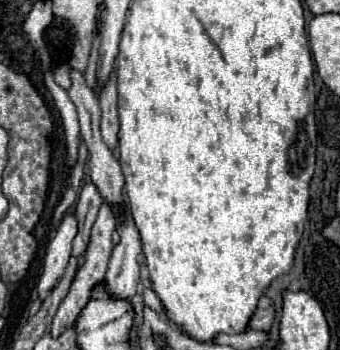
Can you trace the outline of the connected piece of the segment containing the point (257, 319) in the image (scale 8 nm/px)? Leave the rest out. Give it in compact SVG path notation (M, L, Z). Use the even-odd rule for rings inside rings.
M261 297L259 303L257 303L257 309L249 321L249 329L255 329L255 331L269 331L273 323L273 305L267 297Z

